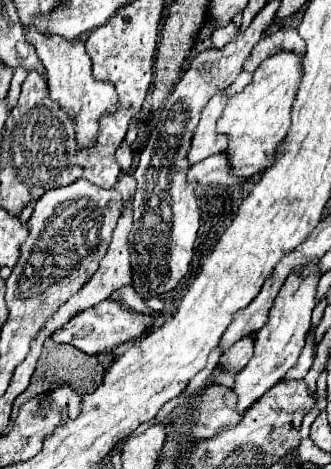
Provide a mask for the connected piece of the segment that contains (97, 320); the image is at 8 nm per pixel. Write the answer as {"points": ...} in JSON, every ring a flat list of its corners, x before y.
{"points":[[107,299,107,301,101,301,99,305,85,309,83,313,77,313,75,317,71,317,71,321,67,321,67,325,63,325,63,329,57,329,51,335,51,339,55,343,69,343,69,345,73,345,73,347,77,347,89,355,109,353,117,345,121,345,133,337,139,337,145,331,145,327,151,325,151,321,153,319,149,315,125,311,125,309,121,309,121,305]]}

